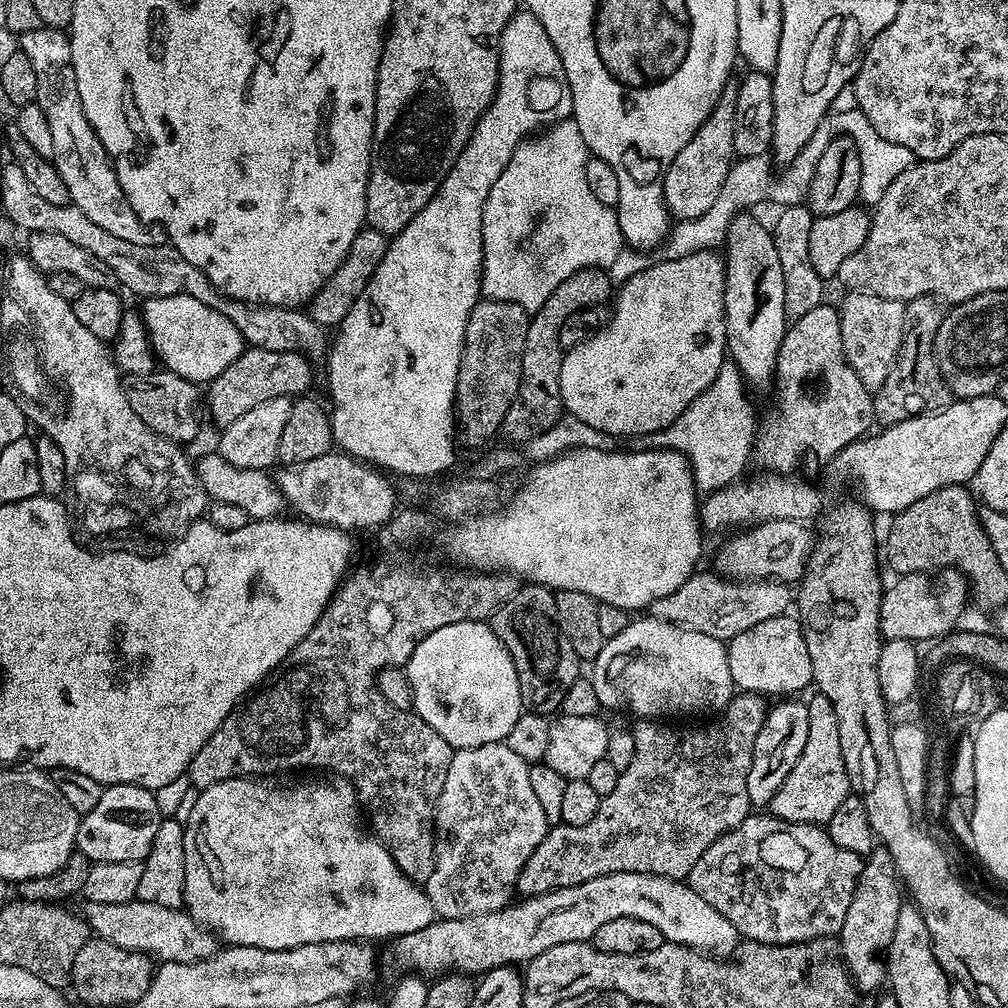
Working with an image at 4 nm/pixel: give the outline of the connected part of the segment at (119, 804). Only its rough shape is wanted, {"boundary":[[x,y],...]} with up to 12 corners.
{"boundary":[[109,784],[75,851],[143,862],[161,819],[153,789]]}

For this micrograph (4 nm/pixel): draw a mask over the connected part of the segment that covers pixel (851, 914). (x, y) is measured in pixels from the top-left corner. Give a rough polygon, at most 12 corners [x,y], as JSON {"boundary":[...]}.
{"boundary":[[873,847],[838,934],[852,983],[872,994],[904,903],[893,856]]}

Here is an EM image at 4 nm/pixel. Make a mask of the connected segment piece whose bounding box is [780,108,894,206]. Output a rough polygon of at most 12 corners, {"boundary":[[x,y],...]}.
{"boundary":[[829,111],[785,167],[785,205],[805,203],[822,150],[849,136],[862,158],[860,200],[882,202],[894,178],[886,138],[850,114]]}

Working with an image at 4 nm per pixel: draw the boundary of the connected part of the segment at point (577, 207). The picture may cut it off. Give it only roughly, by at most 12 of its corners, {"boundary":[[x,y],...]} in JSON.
{"boundary":[[564,120],[510,154],[482,210],[480,290],[531,314],[556,284],[611,269],[615,209],[590,191]]}

